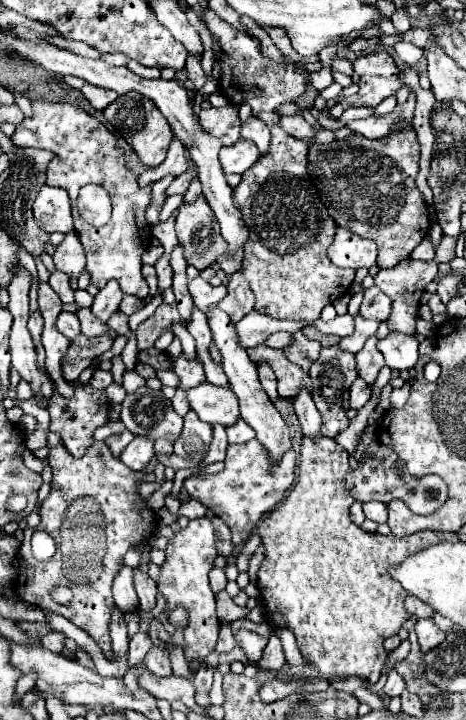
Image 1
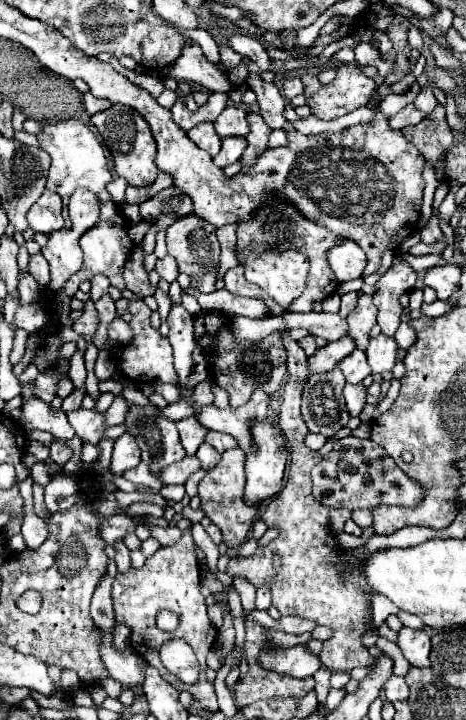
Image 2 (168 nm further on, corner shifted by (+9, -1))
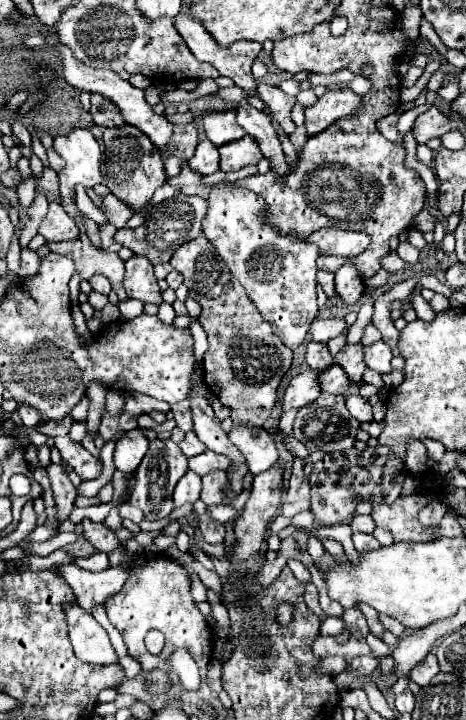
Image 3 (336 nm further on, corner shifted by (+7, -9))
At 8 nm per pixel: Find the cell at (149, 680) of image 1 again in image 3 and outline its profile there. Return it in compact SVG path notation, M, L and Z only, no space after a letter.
M73 604L65 606L65 614L69 622L69 638L79 660L101 666L117 662L117 654L109 642L107 632L89 612Z

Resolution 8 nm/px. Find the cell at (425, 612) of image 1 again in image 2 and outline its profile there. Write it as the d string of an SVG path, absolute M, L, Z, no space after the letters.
M375 594L373 596L373 602L371 602L371 610L373 610L373 622L379 626L383 620L387 620L387 616L391 614L397 614L399 608L385 596L381 594Z

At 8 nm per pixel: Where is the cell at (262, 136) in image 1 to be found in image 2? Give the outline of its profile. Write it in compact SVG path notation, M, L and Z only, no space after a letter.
M227 106L219 118L213 122L217 134L221 138L229 138L229 136L247 136L249 132L249 124L247 124L247 112L243 108L237 106Z

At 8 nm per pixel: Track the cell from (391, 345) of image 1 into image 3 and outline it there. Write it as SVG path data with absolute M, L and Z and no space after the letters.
M381 340L371 346L365 346L365 362L371 370L379 374L389 374L393 370L391 360L393 360L391 348L387 348L387 344L383 344Z

